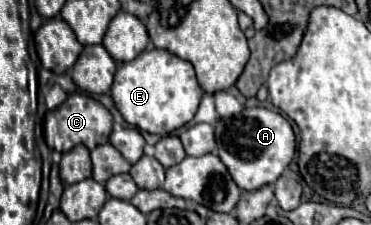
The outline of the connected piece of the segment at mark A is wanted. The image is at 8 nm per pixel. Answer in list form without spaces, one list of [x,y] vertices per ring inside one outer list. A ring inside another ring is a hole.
[[[254,107],[244,109],[236,117],[220,119],[216,123],[218,157],[226,163],[234,183],[244,191],[256,191],[264,185],[274,185],[278,175],[290,165],[296,151],[296,137],[290,123],[276,111]]]

